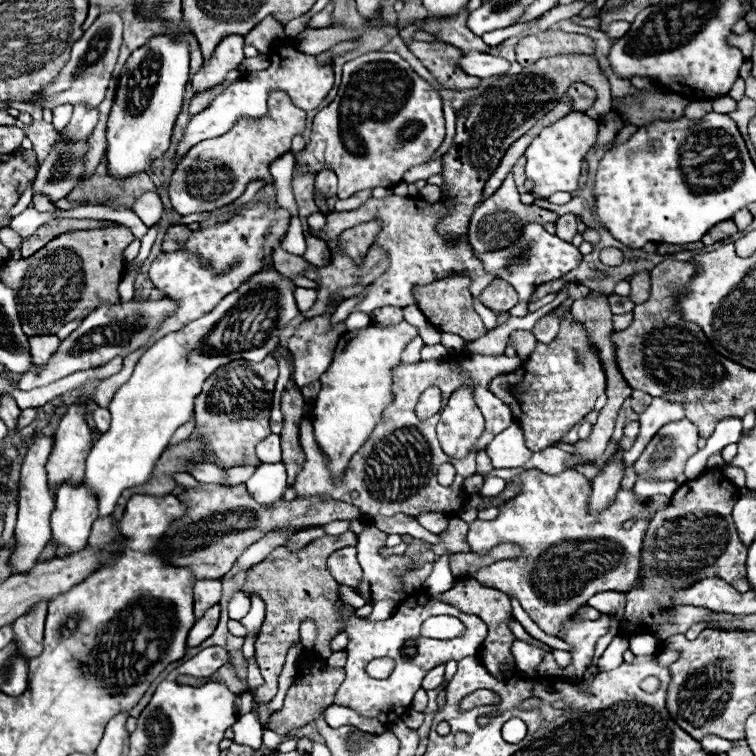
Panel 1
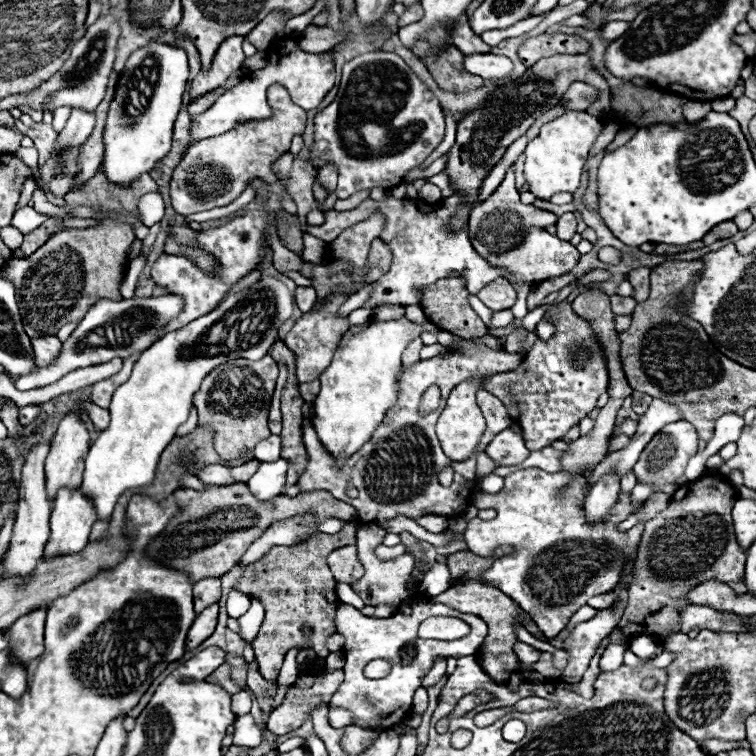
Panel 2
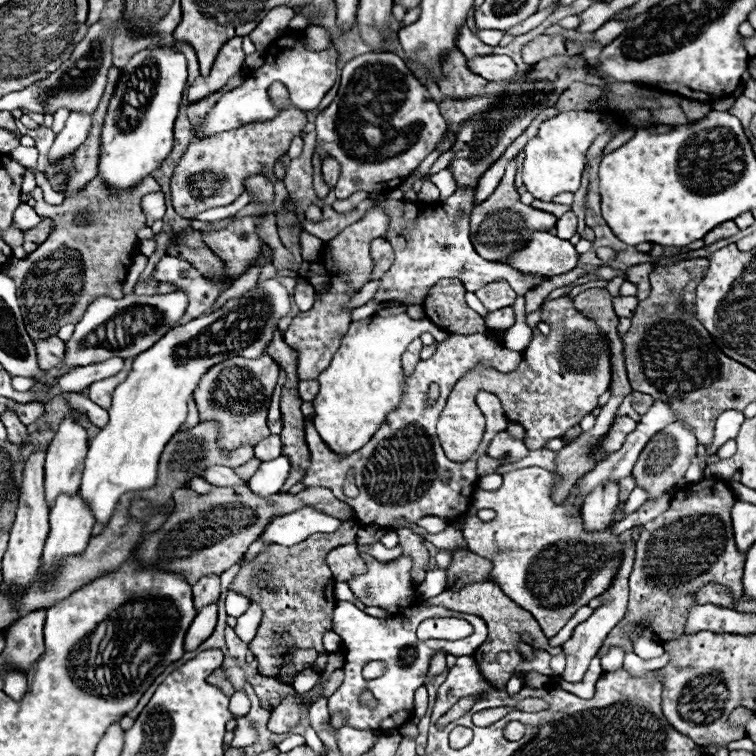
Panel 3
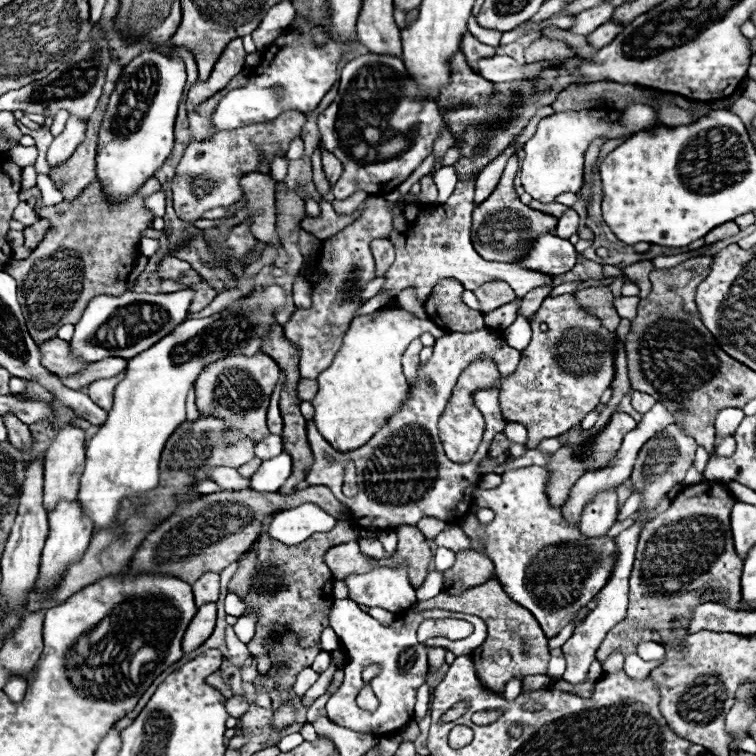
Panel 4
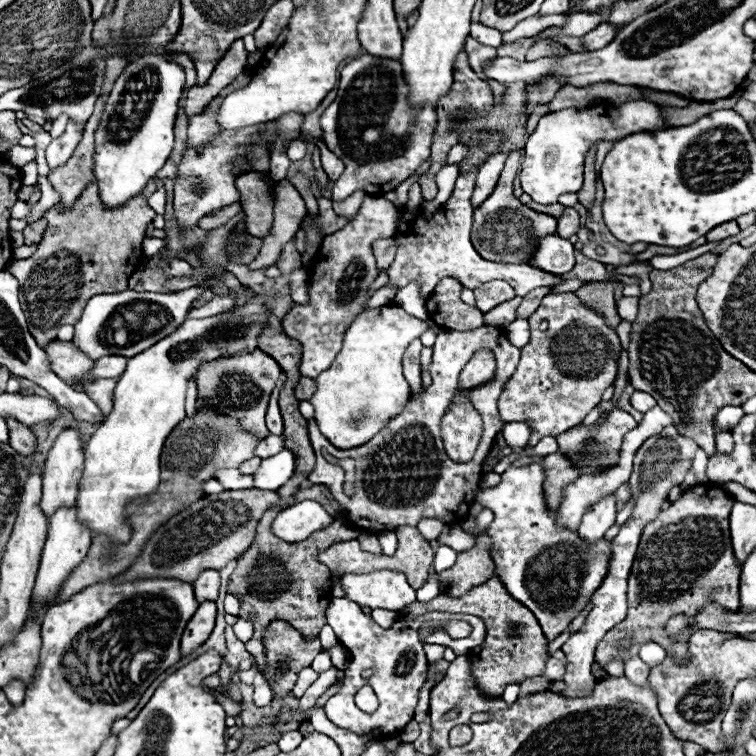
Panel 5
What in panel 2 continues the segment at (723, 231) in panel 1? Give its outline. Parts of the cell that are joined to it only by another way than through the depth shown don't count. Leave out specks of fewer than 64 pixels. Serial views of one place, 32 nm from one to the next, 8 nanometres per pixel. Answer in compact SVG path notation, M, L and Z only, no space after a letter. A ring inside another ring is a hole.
M728 220L728 222L718 224L716 228L712 228L712 230L702 238L702 242L708 246L708 244L712 244L712 242L716 242L716 240L722 240L722 238L730 238L730 236L734 236L736 232L738 232L736 224L734 224L732 220Z

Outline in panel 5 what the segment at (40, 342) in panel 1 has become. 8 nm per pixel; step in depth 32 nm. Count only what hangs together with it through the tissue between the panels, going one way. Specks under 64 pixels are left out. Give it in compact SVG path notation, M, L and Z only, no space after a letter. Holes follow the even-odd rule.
M52 340L52 344L48 344L48 348L44 346L44 352L48 356L50 370L56 372L62 380L84 378L84 376L88 376L90 368L94 366L94 360L88 360L84 354L76 352L76 346L72 342Z

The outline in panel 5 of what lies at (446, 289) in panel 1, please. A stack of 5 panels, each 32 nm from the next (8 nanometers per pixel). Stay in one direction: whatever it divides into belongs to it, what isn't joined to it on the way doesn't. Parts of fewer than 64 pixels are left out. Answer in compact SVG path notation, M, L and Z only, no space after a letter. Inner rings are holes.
M444 278L428 296L426 310L430 314L430 320L436 322L440 328L470 330L480 328L484 324L482 312L464 304L460 300L460 292L462 284L456 278Z

